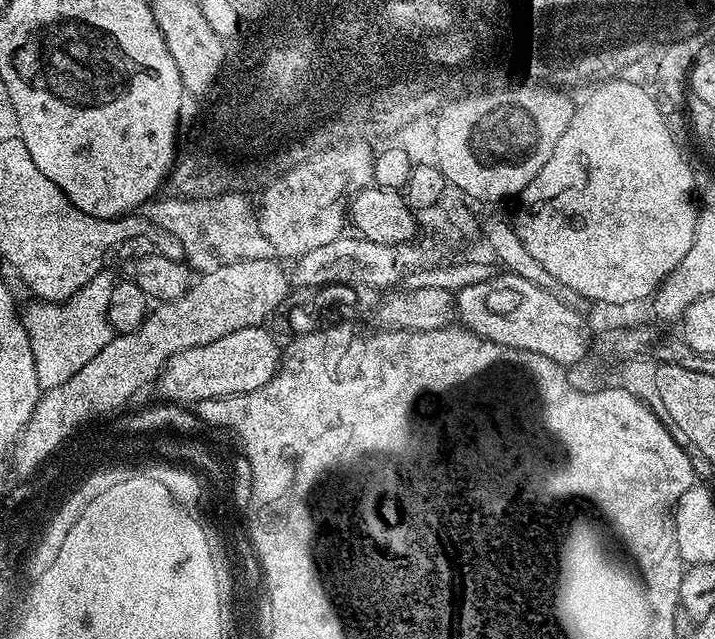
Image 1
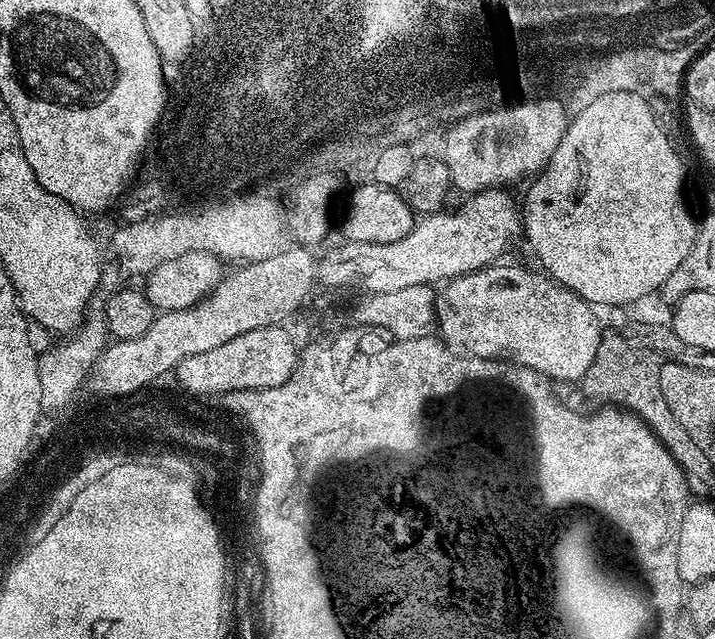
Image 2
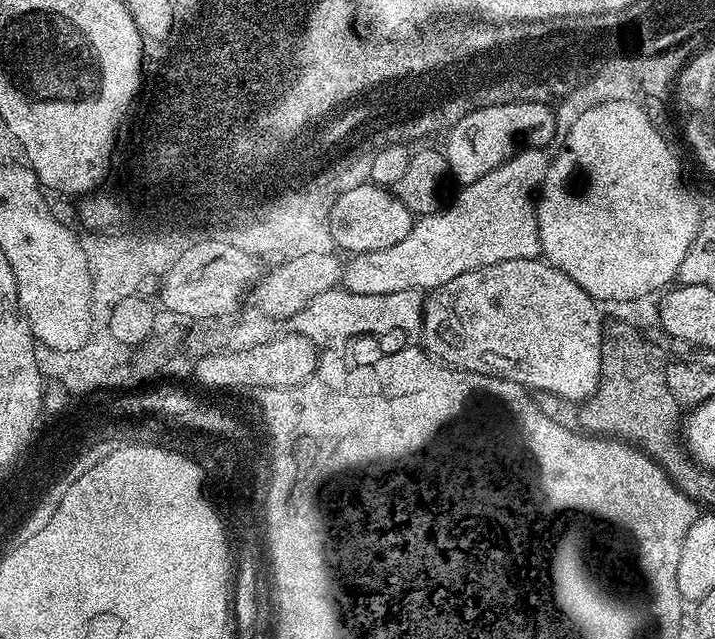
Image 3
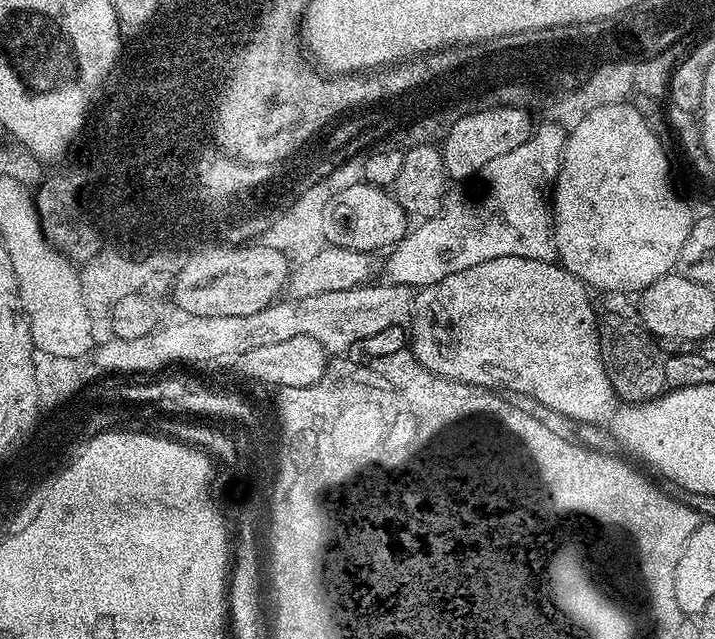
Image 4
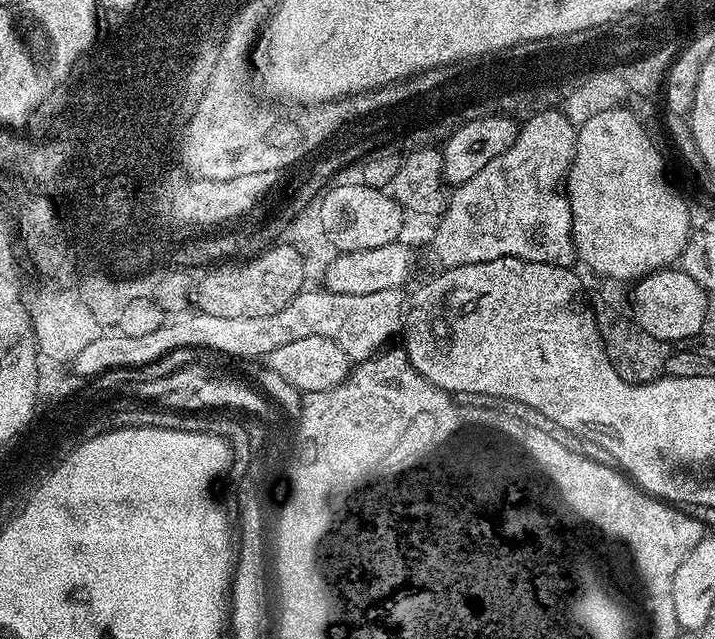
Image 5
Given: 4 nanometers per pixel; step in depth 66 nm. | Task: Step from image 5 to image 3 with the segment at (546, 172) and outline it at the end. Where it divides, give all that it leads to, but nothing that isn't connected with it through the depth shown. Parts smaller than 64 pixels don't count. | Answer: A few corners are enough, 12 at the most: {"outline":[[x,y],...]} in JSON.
{"outline":[[527,147],[358,252],[354,294],[431,290],[541,255],[550,156]]}

